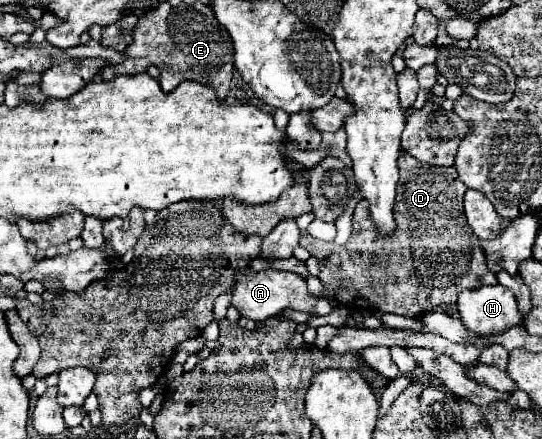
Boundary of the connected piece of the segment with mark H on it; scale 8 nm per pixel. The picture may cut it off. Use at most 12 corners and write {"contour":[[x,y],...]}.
{"contour":[[501,285],[459,293],[457,309],[475,335],[521,323],[513,293]]}

